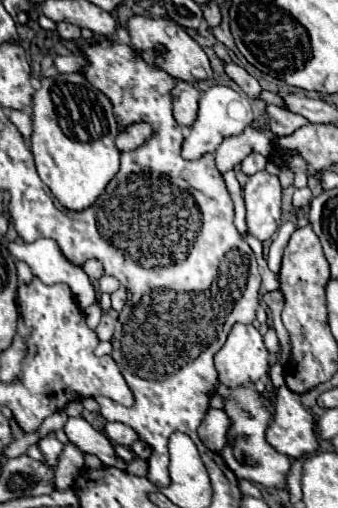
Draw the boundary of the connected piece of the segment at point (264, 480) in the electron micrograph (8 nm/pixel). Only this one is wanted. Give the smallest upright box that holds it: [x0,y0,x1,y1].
[216,384,290,488]

